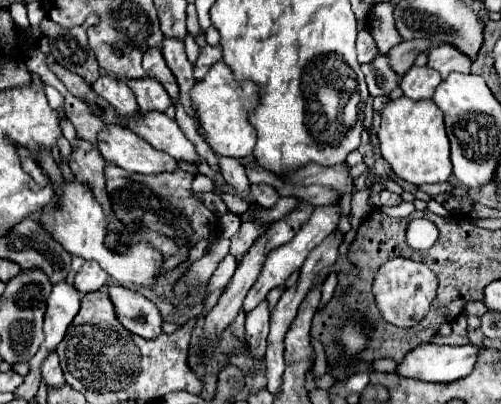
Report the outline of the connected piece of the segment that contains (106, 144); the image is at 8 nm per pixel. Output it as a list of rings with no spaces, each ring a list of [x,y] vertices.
[[[107,125],[99,133],[99,153],[105,161],[133,173],[177,171],[179,161],[163,151],[155,151],[137,133],[121,125]]]

